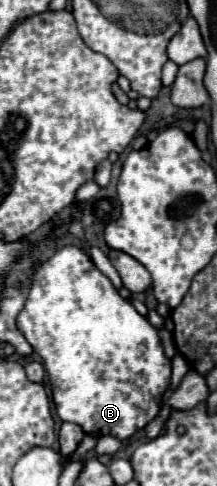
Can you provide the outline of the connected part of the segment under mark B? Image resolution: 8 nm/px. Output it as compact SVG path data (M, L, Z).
M65 246L65 248L57 250L49 260L45 260L39 266L39 270L35 270L35 274L31 276L31 288L29 288L29 296L27 296L25 308L17 314L17 328L27 338L27 342L33 346L33 350L43 358L45 370L47 370L47 374L51 378L51 386L53 386L53 402L55 402L55 408L57 408L57 414L59 414L61 420L79 424L91 436L111 434L111 436L117 436L119 440L127 440L137 430L143 430L157 416L157 412L161 408L163 394L165 394L165 390L171 384L171 360L163 354L163 346L161 346L161 340L157 336L157 330L133 308L131 302L121 298L119 290L111 284L111 280L103 272L97 270L97 266L93 264L91 256L87 252L83 252L81 248Z

